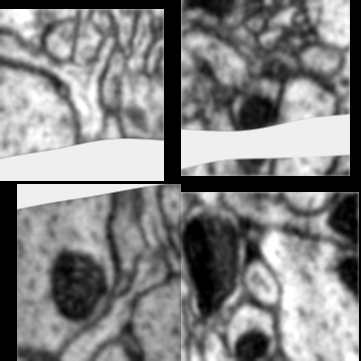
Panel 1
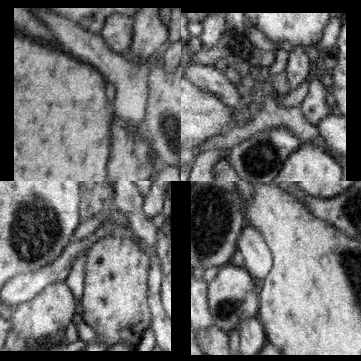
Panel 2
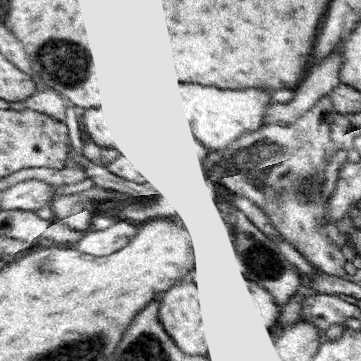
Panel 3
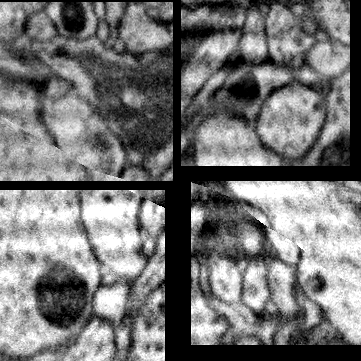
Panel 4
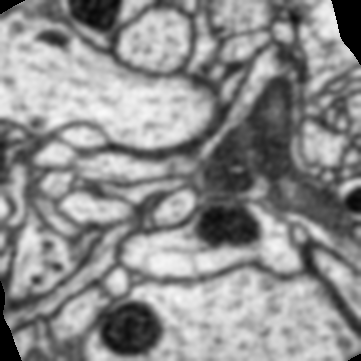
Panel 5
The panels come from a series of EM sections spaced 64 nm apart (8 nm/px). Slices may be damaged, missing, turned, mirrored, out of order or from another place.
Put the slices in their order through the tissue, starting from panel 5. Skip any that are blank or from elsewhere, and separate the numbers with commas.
5, 4, 3, 2, 1

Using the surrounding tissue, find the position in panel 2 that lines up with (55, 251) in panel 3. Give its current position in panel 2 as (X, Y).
(262, 297)

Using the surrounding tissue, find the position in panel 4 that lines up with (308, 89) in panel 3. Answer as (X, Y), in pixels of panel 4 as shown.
(42, 70)

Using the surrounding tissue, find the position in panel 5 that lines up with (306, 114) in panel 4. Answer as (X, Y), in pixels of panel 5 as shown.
(159, 25)

